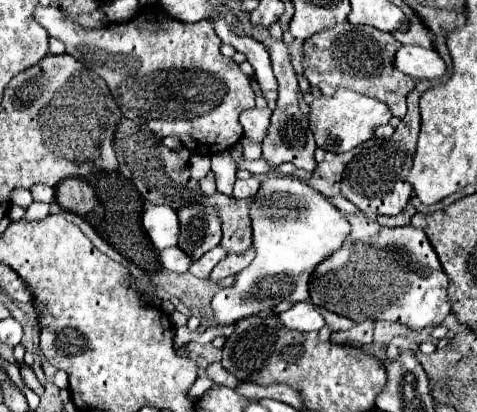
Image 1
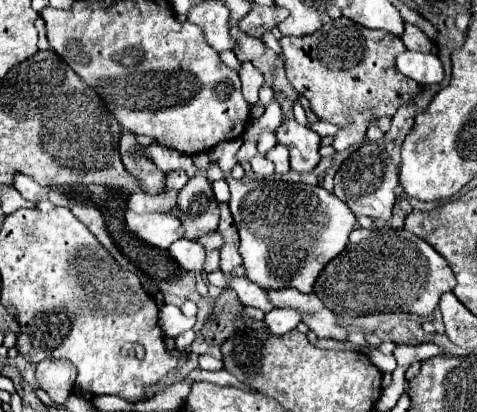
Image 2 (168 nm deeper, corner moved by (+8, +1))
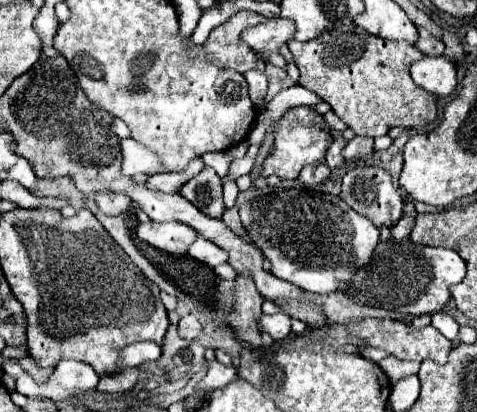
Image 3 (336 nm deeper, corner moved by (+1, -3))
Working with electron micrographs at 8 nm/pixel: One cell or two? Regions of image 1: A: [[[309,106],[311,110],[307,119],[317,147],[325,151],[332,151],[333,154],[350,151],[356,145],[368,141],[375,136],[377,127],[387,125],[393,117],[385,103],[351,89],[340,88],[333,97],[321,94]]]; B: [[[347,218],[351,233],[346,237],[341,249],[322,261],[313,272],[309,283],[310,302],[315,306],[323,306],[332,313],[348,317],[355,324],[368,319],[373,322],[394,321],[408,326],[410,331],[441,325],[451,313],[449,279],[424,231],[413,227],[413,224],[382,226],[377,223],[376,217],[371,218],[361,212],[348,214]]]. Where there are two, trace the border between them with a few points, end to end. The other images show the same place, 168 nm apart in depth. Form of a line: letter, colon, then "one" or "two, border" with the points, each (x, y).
A: one
B: one

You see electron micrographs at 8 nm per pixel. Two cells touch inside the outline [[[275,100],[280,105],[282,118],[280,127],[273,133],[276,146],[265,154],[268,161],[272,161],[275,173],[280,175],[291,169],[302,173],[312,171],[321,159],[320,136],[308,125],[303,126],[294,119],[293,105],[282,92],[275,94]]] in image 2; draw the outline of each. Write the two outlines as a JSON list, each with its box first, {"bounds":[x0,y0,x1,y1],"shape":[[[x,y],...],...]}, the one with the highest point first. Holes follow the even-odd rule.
[{"bounds":[273,92,321,173],"shape":[[[282,92],[275,94],[275,100],[280,105],[282,118],[280,127],[273,134],[277,144],[289,148],[290,169],[302,173],[312,171],[321,159],[320,136],[308,125],[303,126],[294,119],[293,105],[286,100]]]},{"bounds":[265,143,291,175],"shape":[[[276,143],[276,146],[272,147],[271,150],[265,154],[268,161],[272,161],[275,165],[275,173],[283,175],[291,170],[288,150],[289,148],[286,148],[286,146]]]}]

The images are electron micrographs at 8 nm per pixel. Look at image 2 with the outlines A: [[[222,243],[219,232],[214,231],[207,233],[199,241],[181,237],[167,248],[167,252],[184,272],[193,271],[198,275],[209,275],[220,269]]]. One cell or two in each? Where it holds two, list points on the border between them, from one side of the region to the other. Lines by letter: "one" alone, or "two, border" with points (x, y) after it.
A: two, border (199, 241), (198, 243), (204, 249), (203, 272)

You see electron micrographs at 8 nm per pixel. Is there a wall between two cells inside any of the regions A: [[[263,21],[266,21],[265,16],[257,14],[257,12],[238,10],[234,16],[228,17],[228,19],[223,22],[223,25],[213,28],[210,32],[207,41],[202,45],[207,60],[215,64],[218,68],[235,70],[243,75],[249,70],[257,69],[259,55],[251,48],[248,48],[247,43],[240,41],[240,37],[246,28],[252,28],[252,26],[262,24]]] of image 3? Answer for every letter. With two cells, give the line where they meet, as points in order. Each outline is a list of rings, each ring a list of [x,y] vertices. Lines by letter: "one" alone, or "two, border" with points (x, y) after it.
A: one

